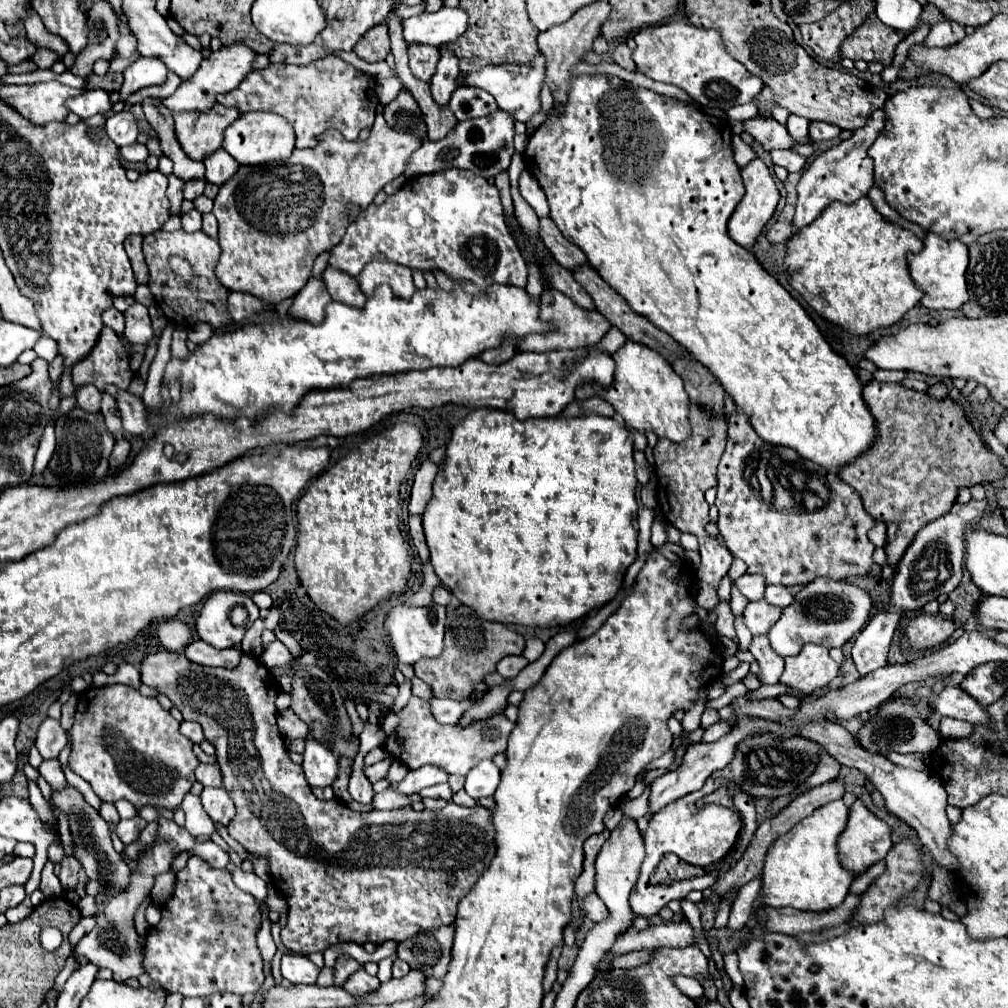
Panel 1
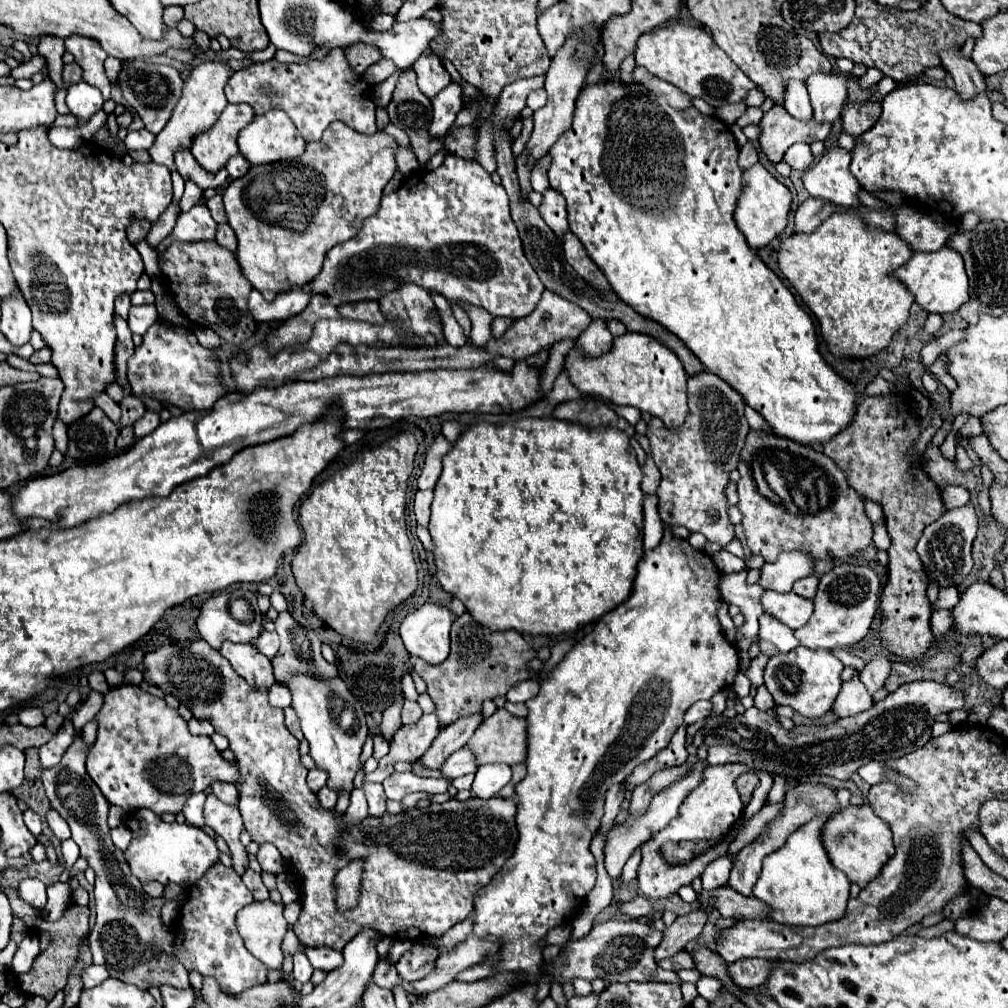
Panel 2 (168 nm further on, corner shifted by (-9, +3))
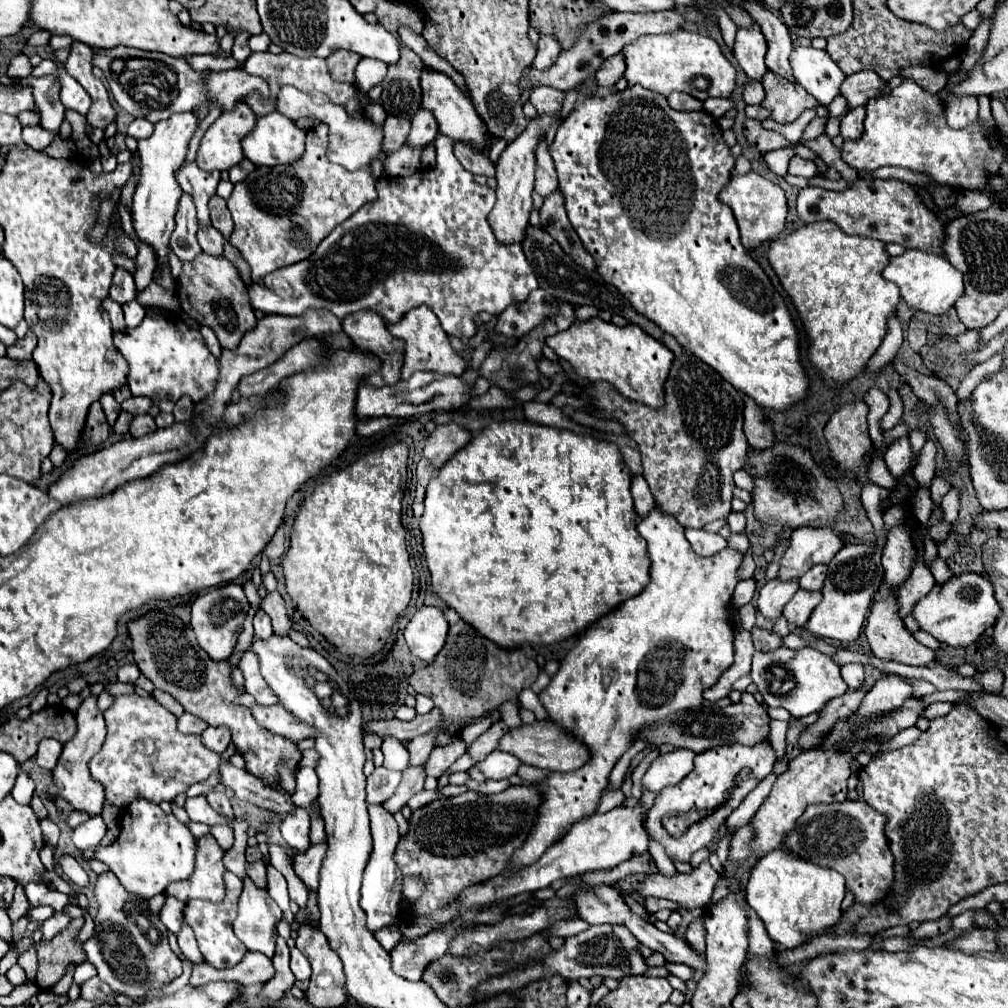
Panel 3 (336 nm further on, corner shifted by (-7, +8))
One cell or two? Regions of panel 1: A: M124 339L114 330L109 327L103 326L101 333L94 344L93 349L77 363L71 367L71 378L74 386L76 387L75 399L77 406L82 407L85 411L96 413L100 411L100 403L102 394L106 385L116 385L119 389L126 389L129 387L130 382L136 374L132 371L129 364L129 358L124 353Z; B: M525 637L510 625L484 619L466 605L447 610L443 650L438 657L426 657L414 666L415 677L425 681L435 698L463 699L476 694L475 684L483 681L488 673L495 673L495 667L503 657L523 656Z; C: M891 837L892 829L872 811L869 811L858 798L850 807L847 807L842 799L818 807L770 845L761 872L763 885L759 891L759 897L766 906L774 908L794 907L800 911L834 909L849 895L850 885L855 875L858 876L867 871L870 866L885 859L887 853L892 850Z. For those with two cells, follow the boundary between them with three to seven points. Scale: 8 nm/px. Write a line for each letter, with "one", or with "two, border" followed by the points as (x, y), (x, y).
A: two, border (76, 388), (82, 384), (91, 383), (102, 392)
B: one
C: two, border (849, 807), (847, 822), (842, 833), (837, 838), (837, 843), (841, 862), (855, 874)

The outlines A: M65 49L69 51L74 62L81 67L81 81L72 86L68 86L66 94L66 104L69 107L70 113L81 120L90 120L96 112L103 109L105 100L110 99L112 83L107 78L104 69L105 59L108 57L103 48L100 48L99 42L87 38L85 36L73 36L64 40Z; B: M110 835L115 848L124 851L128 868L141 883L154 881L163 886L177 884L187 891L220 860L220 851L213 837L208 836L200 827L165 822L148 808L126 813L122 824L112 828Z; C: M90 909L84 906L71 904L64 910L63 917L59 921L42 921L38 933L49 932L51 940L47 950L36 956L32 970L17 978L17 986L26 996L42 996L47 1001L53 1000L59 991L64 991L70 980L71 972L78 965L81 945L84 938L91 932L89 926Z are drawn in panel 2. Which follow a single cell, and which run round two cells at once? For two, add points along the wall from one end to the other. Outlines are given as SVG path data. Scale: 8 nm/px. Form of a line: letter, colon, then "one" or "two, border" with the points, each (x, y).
A: two, border (81, 81), (96, 87), (104, 100)
B: two, border (122, 824), (131, 834), (130, 842), (125, 850)
C: one

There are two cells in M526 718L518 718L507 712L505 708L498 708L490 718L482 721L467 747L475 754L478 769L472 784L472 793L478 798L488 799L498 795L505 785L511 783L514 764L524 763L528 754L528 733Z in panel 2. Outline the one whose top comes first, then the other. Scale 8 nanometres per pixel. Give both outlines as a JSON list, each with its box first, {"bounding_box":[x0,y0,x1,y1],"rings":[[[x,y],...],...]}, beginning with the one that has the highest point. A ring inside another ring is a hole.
[{"bounding_box":[467,708,528,767],"rings":[[[498,708],[490,718],[482,721],[473,736],[469,739],[467,747],[475,754],[478,765],[502,763],[513,767],[514,764],[524,763],[528,754],[528,733],[526,718],[518,718],[507,712],[505,708]]]},{"bounding_box":[472,764,512,798],"rings":[[[508,764],[478,765],[472,784],[472,793],[478,798],[493,798],[498,795],[499,790],[511,783],[511,779],[512,770]]]}]

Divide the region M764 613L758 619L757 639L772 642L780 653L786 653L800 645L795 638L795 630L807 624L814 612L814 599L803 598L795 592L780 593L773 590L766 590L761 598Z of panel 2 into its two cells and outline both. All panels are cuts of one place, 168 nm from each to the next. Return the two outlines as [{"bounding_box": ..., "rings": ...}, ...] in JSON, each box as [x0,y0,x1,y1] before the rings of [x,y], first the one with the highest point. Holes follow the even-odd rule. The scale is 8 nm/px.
[{"bounding_box":[761,590,814,631],"rings":[[[766,590],[761,604],[764,613],[773,615],[793,631],[805,626],[814,612],[814,599],[803,598],[793,591],[780,593]]]},{"bounding_box":[757,613,800,653],"rings":[[[767,613],[759,615],[757,639],[772,642],[780,653],[789,652],[800,645],[792,628]]]}]

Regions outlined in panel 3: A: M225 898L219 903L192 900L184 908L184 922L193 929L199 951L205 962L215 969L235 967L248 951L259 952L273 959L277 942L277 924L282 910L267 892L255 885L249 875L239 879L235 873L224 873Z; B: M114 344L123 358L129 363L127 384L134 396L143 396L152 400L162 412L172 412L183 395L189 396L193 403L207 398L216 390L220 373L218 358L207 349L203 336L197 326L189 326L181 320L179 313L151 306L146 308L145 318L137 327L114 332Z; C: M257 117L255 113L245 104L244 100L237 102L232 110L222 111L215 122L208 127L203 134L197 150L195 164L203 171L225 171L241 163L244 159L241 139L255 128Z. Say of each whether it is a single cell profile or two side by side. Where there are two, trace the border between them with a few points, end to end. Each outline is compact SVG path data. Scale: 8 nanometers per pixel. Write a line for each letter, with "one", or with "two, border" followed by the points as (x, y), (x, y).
A: two, border (242, 879), (242, 891), (237, 901), (237, 913), (232, 923), (232, 931), (248, 950)
B: one
C: one

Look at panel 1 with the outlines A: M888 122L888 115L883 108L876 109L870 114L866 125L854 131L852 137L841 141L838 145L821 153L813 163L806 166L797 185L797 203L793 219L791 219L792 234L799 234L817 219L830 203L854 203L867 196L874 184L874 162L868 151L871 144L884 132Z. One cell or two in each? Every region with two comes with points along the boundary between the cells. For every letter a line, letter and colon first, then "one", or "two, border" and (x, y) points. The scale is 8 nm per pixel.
A: one

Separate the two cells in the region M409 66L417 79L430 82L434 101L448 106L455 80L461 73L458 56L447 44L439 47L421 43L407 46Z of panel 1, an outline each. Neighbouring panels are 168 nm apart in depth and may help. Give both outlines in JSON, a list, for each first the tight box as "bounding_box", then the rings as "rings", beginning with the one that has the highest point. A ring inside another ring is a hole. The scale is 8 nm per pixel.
[{"bounding_box":[407,43,440,81],"rings":[[[421,43],[409,44],[407,54],[412,74],[422,81],[431,81],[440,59],[439,47]]]},{"bounding_box":[430,44,461,106],"rings":[[[447,44],[439,48],[440,59],[437,69],[431,79],[430,86],[434,101],[443,106],[448,106],[452,92],[457,89],[455,80],[461,73],[458,56],[448,48]]]}]

